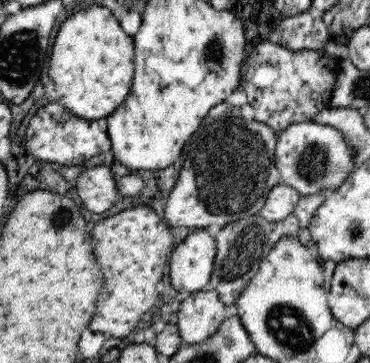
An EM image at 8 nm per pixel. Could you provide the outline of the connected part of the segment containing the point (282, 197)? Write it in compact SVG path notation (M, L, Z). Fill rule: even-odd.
M280 182L269 190L268 198L259 215L270 222L280 222L294 213L300 196L301 194L295 188Z

